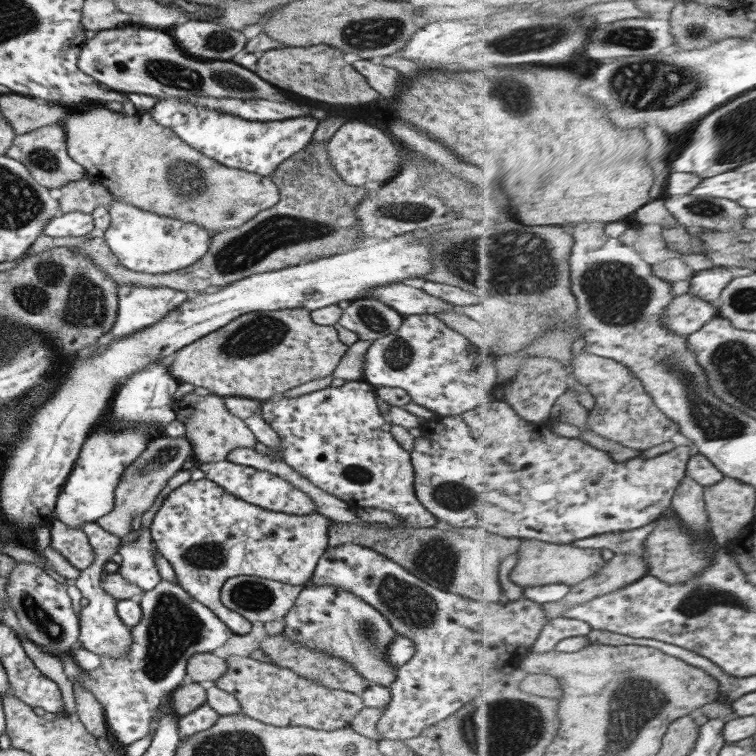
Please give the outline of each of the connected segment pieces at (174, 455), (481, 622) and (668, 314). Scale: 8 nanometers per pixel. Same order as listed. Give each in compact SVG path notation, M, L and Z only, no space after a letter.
M157 436L151 439L139 457L135 457L121 473L119 483L115 486L115 505L111 512L97 518L97 526L103 528L104 532L117 538L125 537L131 530L131 520L135 516L143 514L155 500L155 496L165 486L167 480L177 471L180 471L183 462L189 459L192 454L191 444L185 436L175 436L175 438Z
M343 543L339 546L333 546L327 548L315 565L313 574L308 582L311 586L335 586L335 588L341 588L343 590L349 590L351 594L355 594L357 598L361 598L363 602L367 602L369 606L379 610L379 614L385 616L385 620L389 623L389 626L395 630L395 634L399 637L408 638L413 642L415 646L415 652L411 655L411 658L407 659L405 664L395 669L395 679L389 684L390 701L384 707L384 710L379 716L375 724L377 734L379 734L379 742L391 742L391 741L405 741L407 738L411 739L417 737L422 728L428 725L439 722L444 718L447 718L449 714L453 714L455 710L463 709L465 704L474 702L481 699L487 699L501 690L504 682L507 679L513 677L513 672L519 667L522 660L531 652L532 646L535 641L539 639L543 627L551 621L551 618L547 616L547 612L543 610L543 604L539 604L536 600L527 598L527 596L521 597L519 600L499 600L497 602L477 602L465 599L459 595L448 593L447 591L439 590L438 587L429 586L428 583L416 578L413 574L409 574L407 570L403 570L401 566L395 565L391 559L385 558L381 554L377 554L370 547L361 546L355 543Z
M686 293L675 297L671 305L667 306L663 322L671 333L688 337L701 330L719 314L714 305Z

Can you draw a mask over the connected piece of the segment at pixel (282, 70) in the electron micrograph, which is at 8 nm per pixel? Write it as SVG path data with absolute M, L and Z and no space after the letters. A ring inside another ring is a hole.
M325 44L310 47L283 47L268 50L258 55L254 74L269 82L279 90L286 90L293 94L317 100L323 104L337 104L337 106L353 106L367 104L371 100L381 98L365 78L358 74L351 65L343 61L343 53Z

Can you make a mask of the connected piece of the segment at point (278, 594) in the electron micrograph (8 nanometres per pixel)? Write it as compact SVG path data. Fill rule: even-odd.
M239 575L228 578L221 586L218 595L223 606L233 610L233 612L237 612L249 622L257 620L257 622L266 623L267 621L283 618L289 608L293 606L295 597L297 597L302 587L251 575Z

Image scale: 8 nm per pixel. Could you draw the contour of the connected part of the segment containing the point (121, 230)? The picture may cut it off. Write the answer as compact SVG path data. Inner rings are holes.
M111 199L108 206L109 226L100 235L123 269L144 274L181 272L198 262L211 244L211 231L191 222L162 217L143 211L125 201Z

